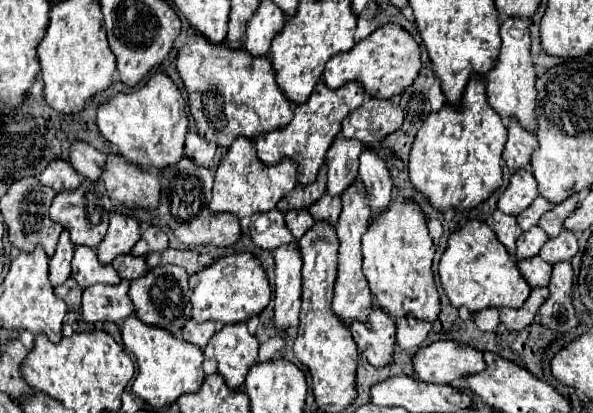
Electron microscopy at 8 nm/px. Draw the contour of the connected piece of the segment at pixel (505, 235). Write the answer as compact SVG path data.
M496 211L492 215L492 229L498 235L500 243L508 249L508 253L514 255L514 251L516 251L516 239L522 235L522 229L516 223L516 217L508 217L508 215Z

